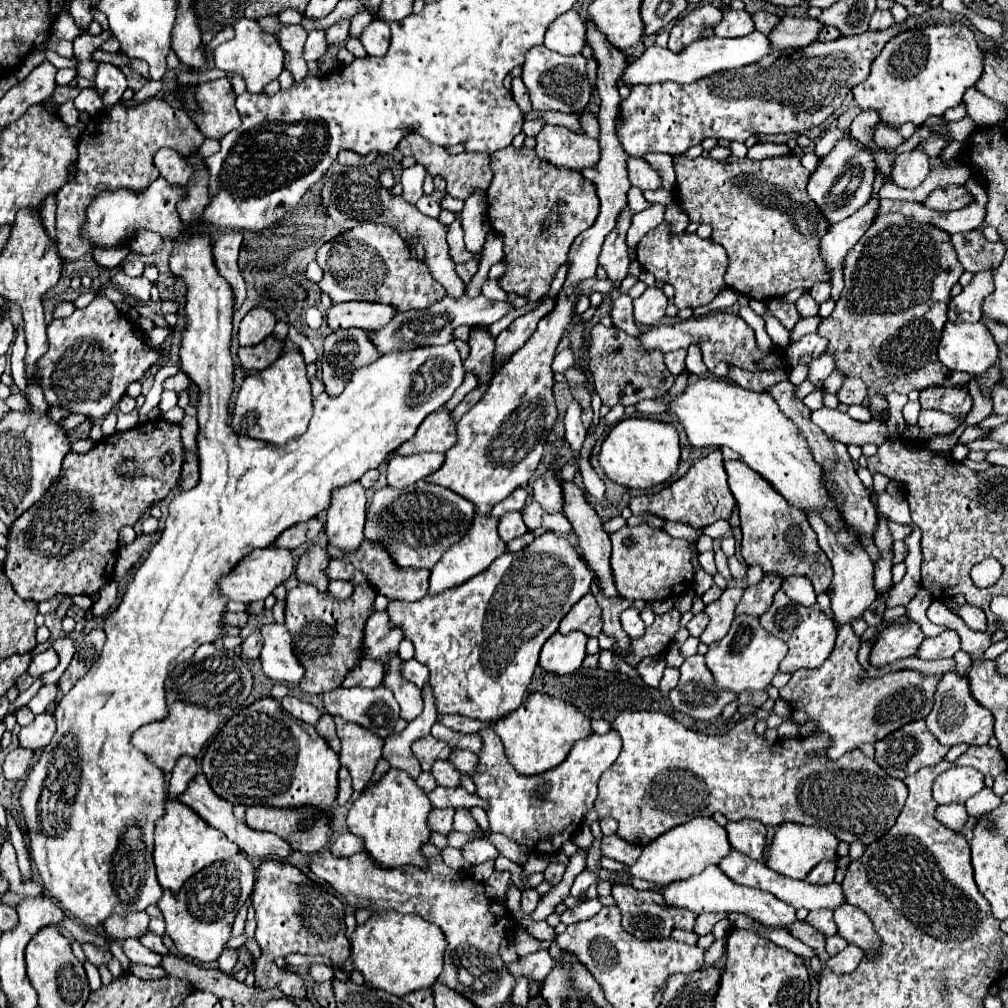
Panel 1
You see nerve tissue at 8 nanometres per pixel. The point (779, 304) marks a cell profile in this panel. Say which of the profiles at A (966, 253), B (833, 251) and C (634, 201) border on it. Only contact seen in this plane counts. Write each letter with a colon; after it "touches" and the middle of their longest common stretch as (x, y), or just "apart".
A: apart
B: apart
C: apart

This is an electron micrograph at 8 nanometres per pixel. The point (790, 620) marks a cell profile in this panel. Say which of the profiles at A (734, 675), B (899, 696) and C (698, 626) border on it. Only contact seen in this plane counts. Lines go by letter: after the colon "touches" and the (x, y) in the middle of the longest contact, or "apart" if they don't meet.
A: touches (776, 637)
B: touches (824, 660)
C: apart

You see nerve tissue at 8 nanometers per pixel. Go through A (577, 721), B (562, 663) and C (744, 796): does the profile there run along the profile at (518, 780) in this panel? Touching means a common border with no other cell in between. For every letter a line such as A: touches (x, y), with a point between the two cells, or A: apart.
A: touches (536, 774)
B: apart
C: touches (610, 766)

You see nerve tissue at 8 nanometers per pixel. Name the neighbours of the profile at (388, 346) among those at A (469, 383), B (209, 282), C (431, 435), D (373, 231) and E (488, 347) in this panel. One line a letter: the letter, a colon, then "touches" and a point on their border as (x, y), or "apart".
A: apart
B: touches (416, 348)
C: apart
D: touches (425, 307)
E: touches (479, 325)

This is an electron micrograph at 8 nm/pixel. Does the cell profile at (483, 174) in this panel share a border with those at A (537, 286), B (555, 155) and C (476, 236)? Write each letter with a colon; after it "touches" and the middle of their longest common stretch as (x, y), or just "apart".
A: touches (492, 173)
B: apart
C: touches (474, 193)

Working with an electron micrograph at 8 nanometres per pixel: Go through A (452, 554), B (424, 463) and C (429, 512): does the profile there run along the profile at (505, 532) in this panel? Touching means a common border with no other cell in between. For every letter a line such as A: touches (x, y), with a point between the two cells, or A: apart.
A: touches (498, 534)
B: apart
C: apart

